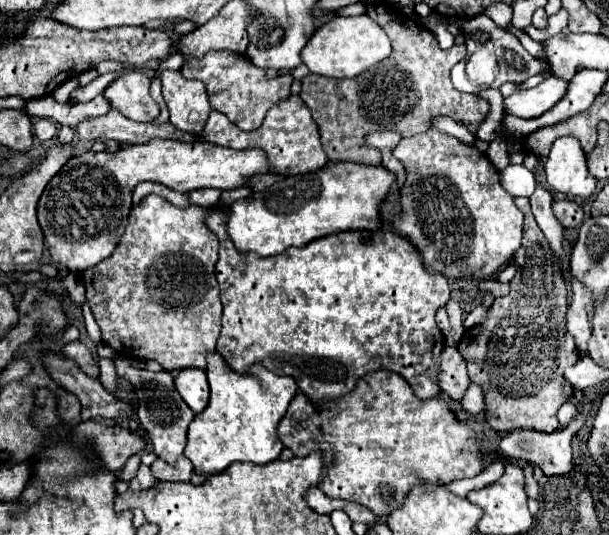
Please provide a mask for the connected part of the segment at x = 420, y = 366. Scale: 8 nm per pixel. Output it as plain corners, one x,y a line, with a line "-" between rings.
214,206
206,216
206,226
220,240
216,278
224,306
218,352
234,372
246,372
250,364
264,364
276,374
292,376
298,388
314,402
348,394
364,374
386,368
400,374
422,400
438,398
440,352
444,334
438,330
434,314
450,298
448,282
442,274
426,270
416,248
396,232
338,232
302,248
288,248
282,254
262,258
254,252
242,254
226,232
228,210

